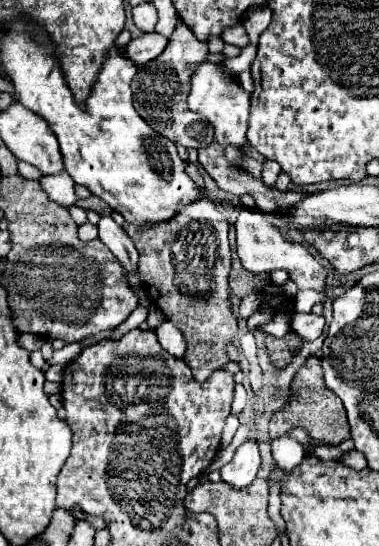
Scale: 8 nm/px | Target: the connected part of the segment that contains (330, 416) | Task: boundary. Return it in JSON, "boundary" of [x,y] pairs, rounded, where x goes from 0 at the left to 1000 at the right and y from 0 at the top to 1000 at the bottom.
{"boundary":[[[813,654],[807,665],[792,672],[792,679],[776,687],[765,701],[765,723],[755,742],[728,753],[712,767],[712,804],[744,800],[765,782],[792,778],[813,786],[818,800],[834,808],[855,808],[860,815],[892,815],[897,808],[923,800],[923,782],[913,771],[913,749],[902,734],[855,705],[850,698],[850,668],[839,654]]]}

